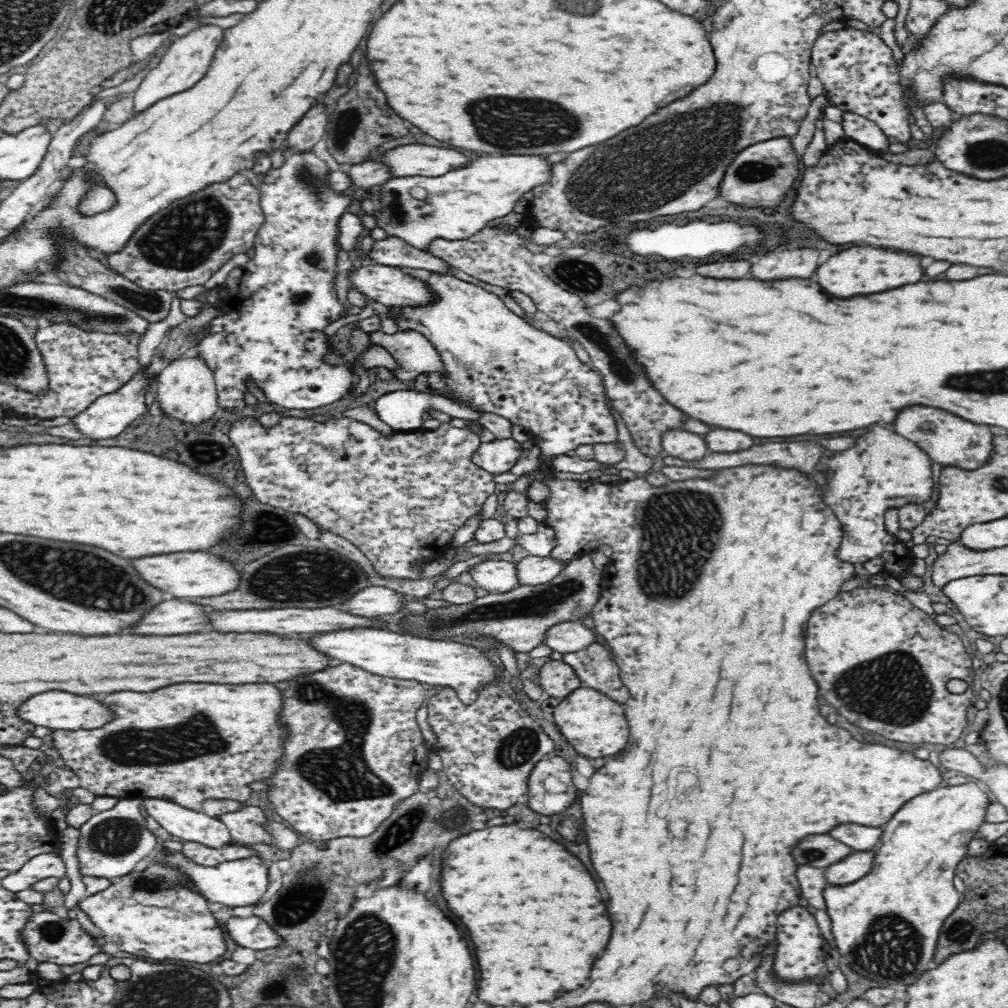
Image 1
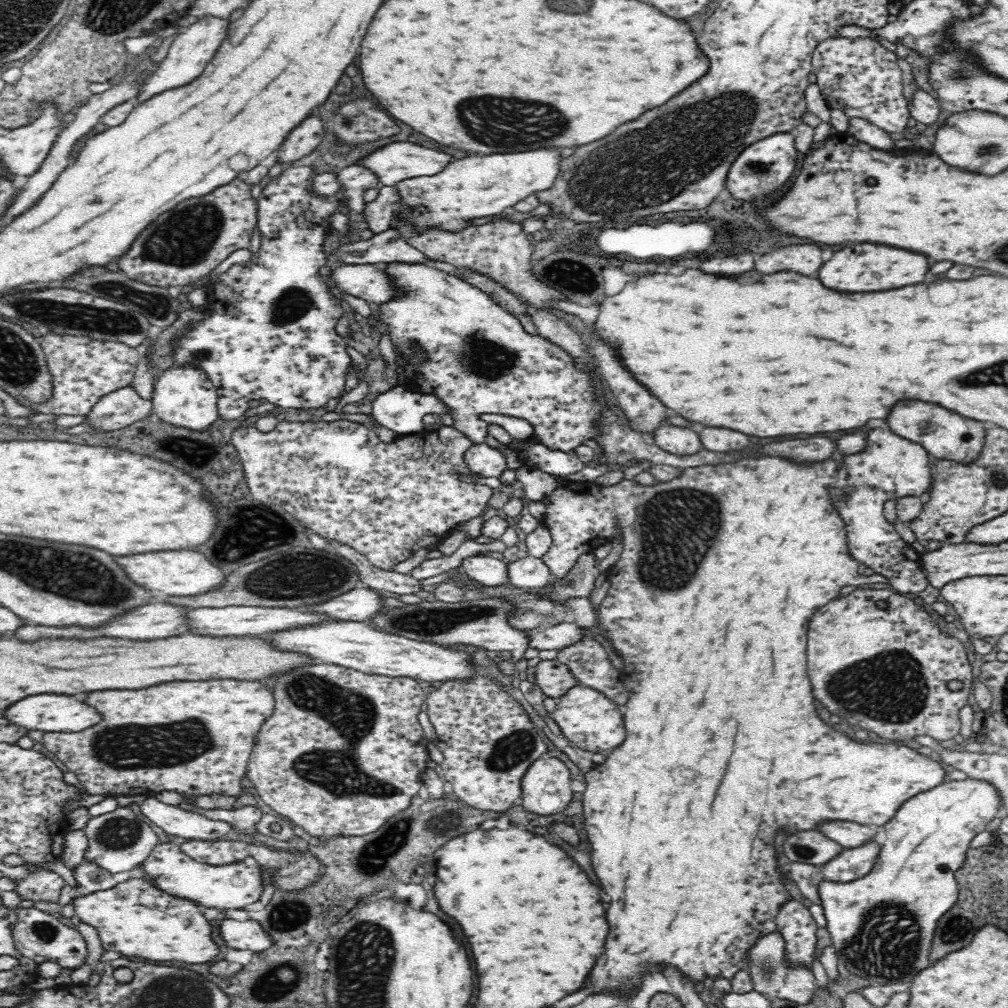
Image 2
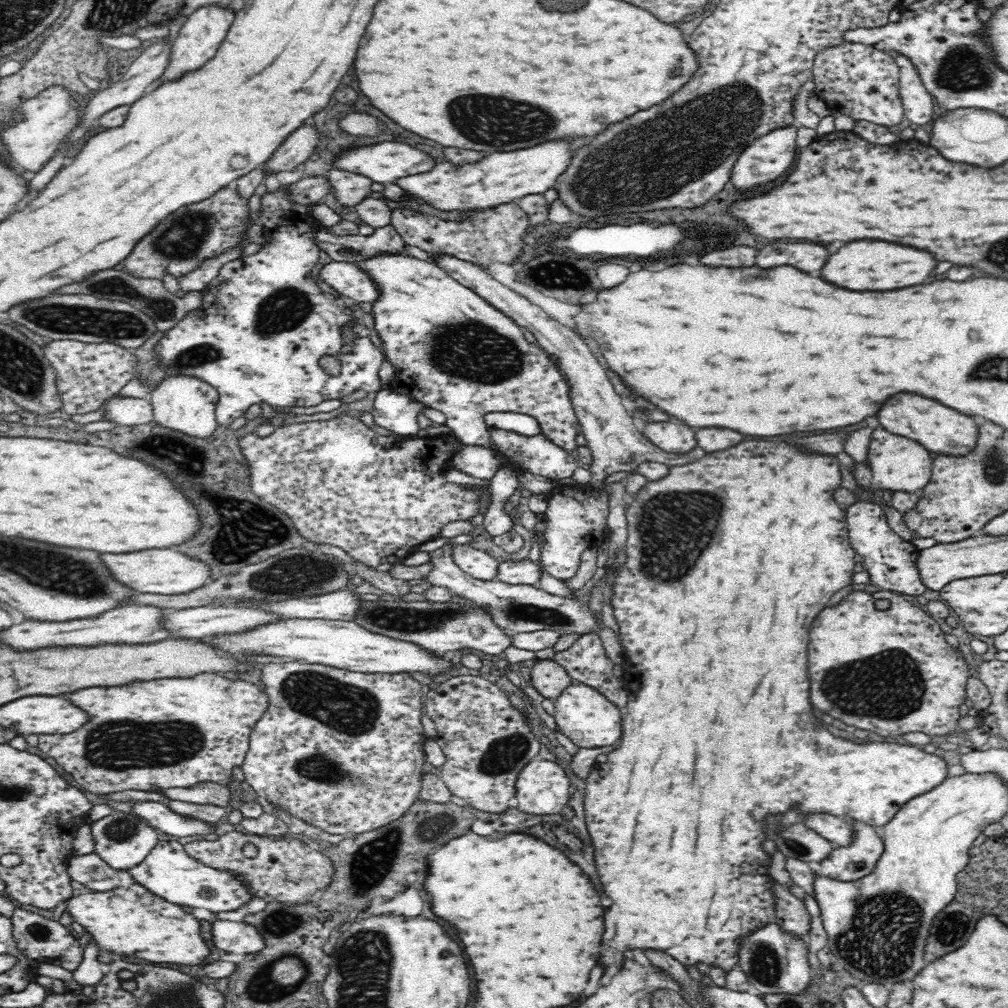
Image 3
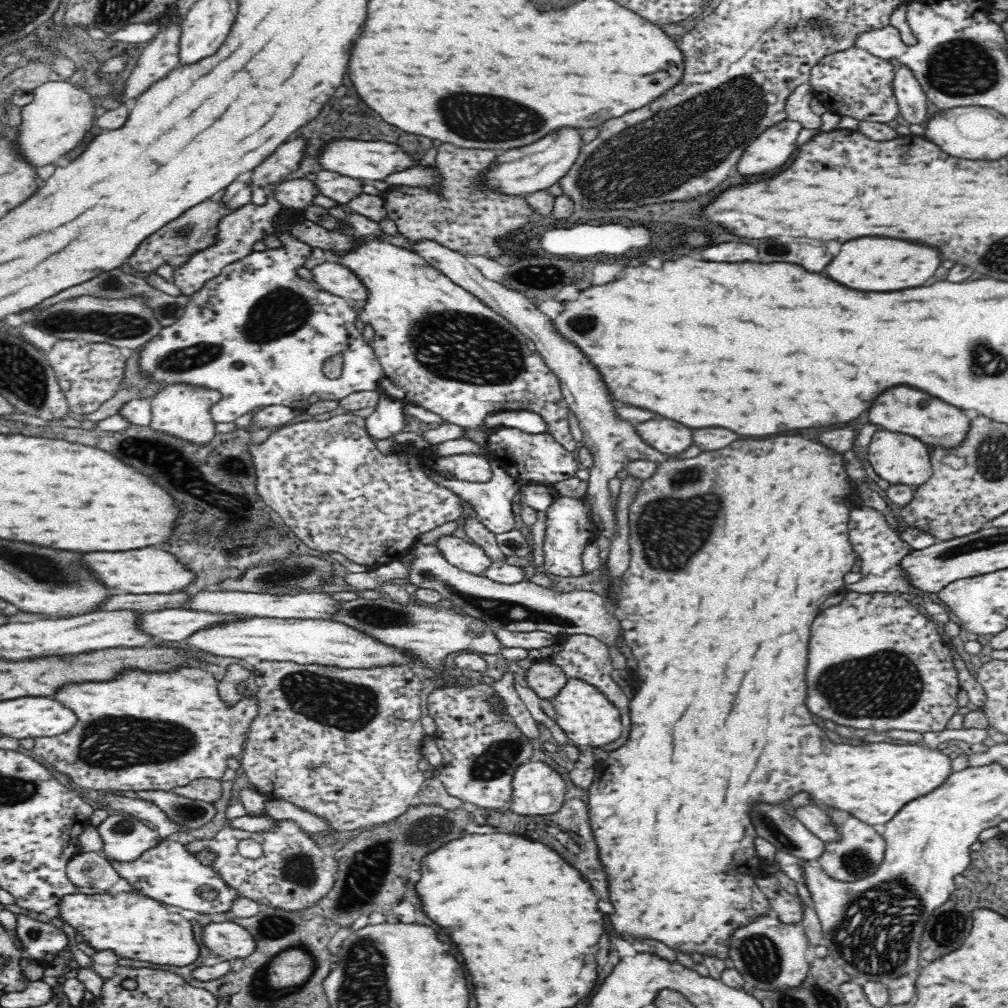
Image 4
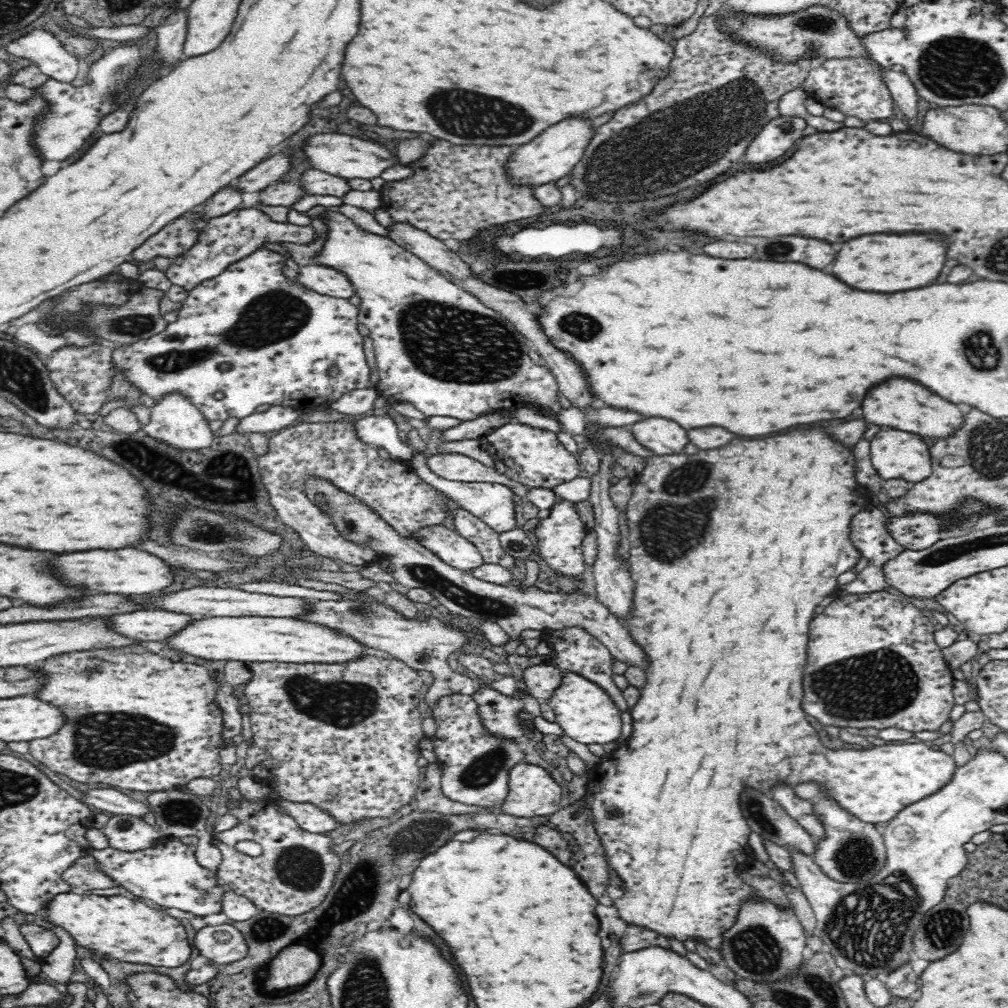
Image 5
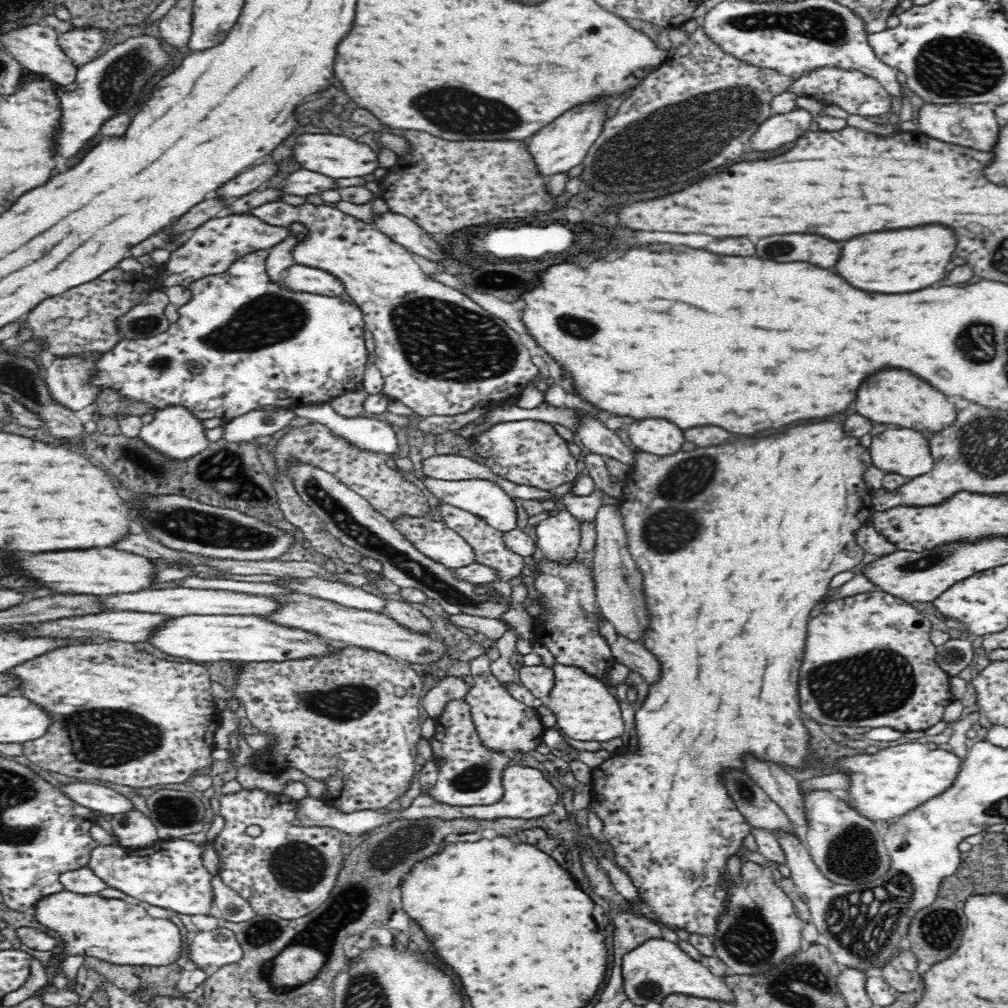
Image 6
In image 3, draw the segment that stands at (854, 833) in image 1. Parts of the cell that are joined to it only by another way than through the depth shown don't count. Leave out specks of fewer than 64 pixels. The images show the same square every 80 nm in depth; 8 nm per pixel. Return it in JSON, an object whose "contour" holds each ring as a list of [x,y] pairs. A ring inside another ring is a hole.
{"contour":[[[808,814],[806,820],[801,822],[836,845],[848,846],[848,842],[852,842],[852,827],[842,818],[836,818],[830,814]]]}

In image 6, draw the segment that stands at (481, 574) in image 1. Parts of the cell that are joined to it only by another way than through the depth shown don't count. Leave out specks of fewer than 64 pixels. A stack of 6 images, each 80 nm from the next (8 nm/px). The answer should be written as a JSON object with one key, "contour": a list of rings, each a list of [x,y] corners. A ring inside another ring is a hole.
{"contour":[[[402,514],[400,518],[390,520],[390,523],[392,523],[394,529],[398,529],[398,532],[404,535],[419,552],[422,552],[422,555],[449,569],[460,568],[460,566],[474,563],[473,549],[458,533],[448,528],[446,523],[442,520],[434,521],[428,516],[407,516],[407,514]]]}

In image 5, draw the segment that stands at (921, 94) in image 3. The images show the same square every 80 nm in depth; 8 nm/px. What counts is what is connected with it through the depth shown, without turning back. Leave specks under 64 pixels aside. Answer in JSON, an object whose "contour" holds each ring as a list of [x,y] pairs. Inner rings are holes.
{"contour":[[[880,65],[879,72],[895,104],[898,104],[906,118],[909,118],[906,121],[907,130],[912,130],[913,127],[917,126],[918,98],[920,97],[912,85],[912,81],[908,79],[906,73],[893,72],[890,68],[882,68]]]}

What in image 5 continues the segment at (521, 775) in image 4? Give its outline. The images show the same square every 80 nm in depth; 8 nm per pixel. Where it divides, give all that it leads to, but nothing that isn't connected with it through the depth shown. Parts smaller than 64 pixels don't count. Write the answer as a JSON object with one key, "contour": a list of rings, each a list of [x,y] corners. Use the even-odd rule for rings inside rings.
{"contour":[[[518,764],[508,772],[506,800],[497,810],[518,818],[549,816],[562,800],[560,786],[540,766]]]}

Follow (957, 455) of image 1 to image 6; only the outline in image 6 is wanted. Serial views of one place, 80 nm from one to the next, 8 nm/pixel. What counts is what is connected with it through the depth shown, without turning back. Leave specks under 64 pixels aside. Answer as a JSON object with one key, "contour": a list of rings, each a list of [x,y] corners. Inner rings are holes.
{"contour":[[[880,370],[880,374],[872,374],[872,378],[868,378],[868,382],[860,384],[860,390],[856,394],[856,412],[880,422],[890,427],[914,428],[918,431],[928,430],[928,432],[938,432],[942,428],[946,428],[948,424],[956,421],[957,410],[952,406],[946,395],[933,386],[928,386],[928,382],[922,382],[920,378],[916,378],[914,374],[906,372],[906,370]]]}

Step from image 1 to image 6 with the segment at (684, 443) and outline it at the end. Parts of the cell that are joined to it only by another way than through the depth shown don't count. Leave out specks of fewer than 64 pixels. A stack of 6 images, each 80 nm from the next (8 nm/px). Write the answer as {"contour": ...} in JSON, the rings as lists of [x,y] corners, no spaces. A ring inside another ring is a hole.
{"contour":[[[662,418],[634,421],[628,428],[630,442],[640,451],[653,455],[676,454],[684,444],[684,434],[676,424]]]}

